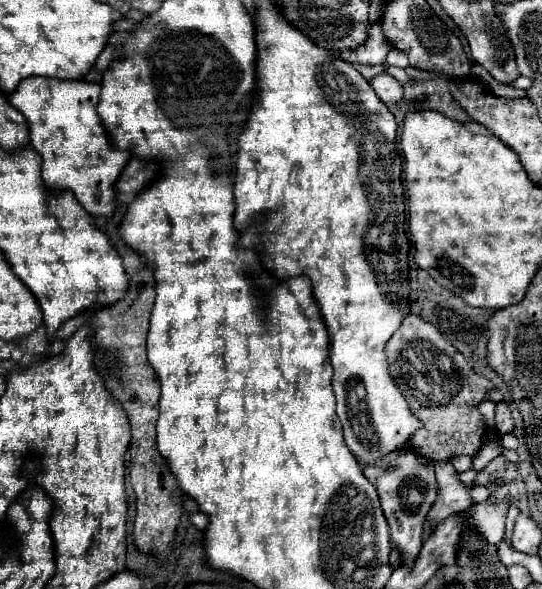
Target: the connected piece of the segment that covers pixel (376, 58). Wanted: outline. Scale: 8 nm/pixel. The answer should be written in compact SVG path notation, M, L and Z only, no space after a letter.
M375 23L369 29L369 39L353 51L343 51L341 59L351 61L351 63L363 63L363 65L383 65L389 49L391 49L391 45L389 45L387 37L383 35L379 23Z

